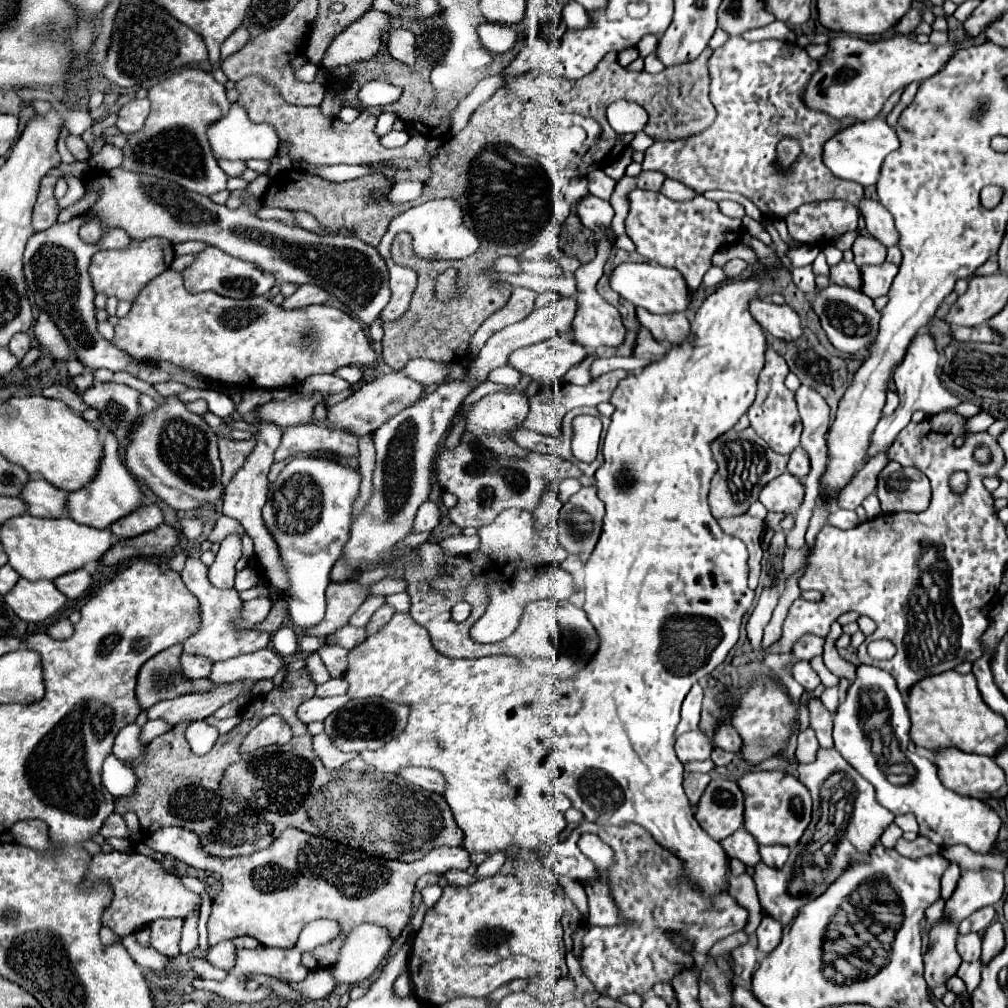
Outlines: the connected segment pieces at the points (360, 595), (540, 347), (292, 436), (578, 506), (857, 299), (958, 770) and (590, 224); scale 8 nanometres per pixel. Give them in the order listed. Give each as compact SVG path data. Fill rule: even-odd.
M345 582L345 584L329 584L327 588L327 614L317 626L317 630L305 630L305 634L313 634L319 638L325 638L345 626L351 618L351 614L363 604L367 596L367 586L359 586L357 582Z
M553 336L539 344L515 350L509 356L509 366L535 382L553 382L559 380L569 368L579 364L585 356L587 350L571 342L571 338Z
M295 424L285 428L281 446L275 452L275 460L285 460L297 454L317 454L323 450L341 456L359 456L357 438L351 434L343 430L329 430L327 426Z
M595 484L573 494L559 512L559 538L569 554L583 554L589 558L603 522L603 502L597 498Z
M829 284L825 288L815 288L815 292L809 298L813 312L819 316L823 330L829 336L829 342L841 350L843 354L863 354L869 346L869 342L877 334L877 322L881 314L875 310L873 300L865 298L861 292L849 288L849 286L837 286Z
M939 750L933 756L933 762L937 762L937 766L939 766L941 782L949 790L953 790L961 796L971 796L971 798L979 798L979 800L987 800L989 794L997 794L997 798L1007 796L1005 772L991 756L967 754L967 752L961 752L961 750Z
M585 196L583 202L577 206L577 214L581 222L593 232L605 232L611 228L611 220L615 216L611 204L597 196Z

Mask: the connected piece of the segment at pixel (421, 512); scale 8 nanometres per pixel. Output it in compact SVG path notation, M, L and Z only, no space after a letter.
M427 500L419 506L417 510L417 518L415 518L415 526L413 532L429 532L439 524L441 518L441 510L433 500Z

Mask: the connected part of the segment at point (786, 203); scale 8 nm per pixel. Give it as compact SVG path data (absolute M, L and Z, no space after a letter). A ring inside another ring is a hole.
M730 37L728 41L719 46L713 56L709 58L709 74L711 74L711 102L717 110L715 122L689 138L679 140L657 140L653 146L645 150L643 168L645 170L659 170L667 178L679 180L691 188L695 188L699 194L705 190L731 190L747 196L765 218L779 220L785 218L789 212L797 210L803 204L821 202L821 200L845 200L851 204L857 204L865 190L857 182L841 180L837 178L825 164L823 164L823 144L827 138L837 134L841 128L853 124L853 122L837 122L835 118L829 118L827 114L821 114L817 110L809 110L801 102L801 94L805 88L805 82L809 80L809 74L817 70L817 62L797 44L787 44L781 40L763 40L748 42L742 37ZM793 136L801 138L803 154L797 158L797 162L787 170L779 172L773 168L775 146L781 138Z

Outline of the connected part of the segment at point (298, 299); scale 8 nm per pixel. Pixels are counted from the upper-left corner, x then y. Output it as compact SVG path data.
M299 286L297 292L289 298L285 298L285 302L281 304L281 308L285 310L295 310L295 308L305 308L311 304L323 304L329 298L329 294L325 294L325 290L321 290L319 286Z

